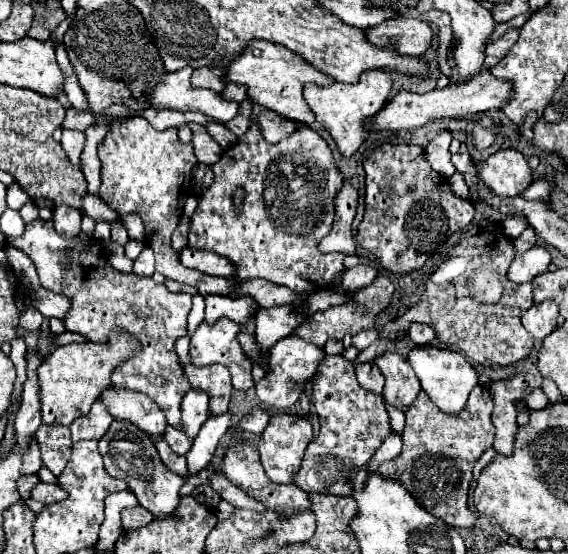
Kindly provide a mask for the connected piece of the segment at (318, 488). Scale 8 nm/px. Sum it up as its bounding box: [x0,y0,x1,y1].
[292,356,392,496]

